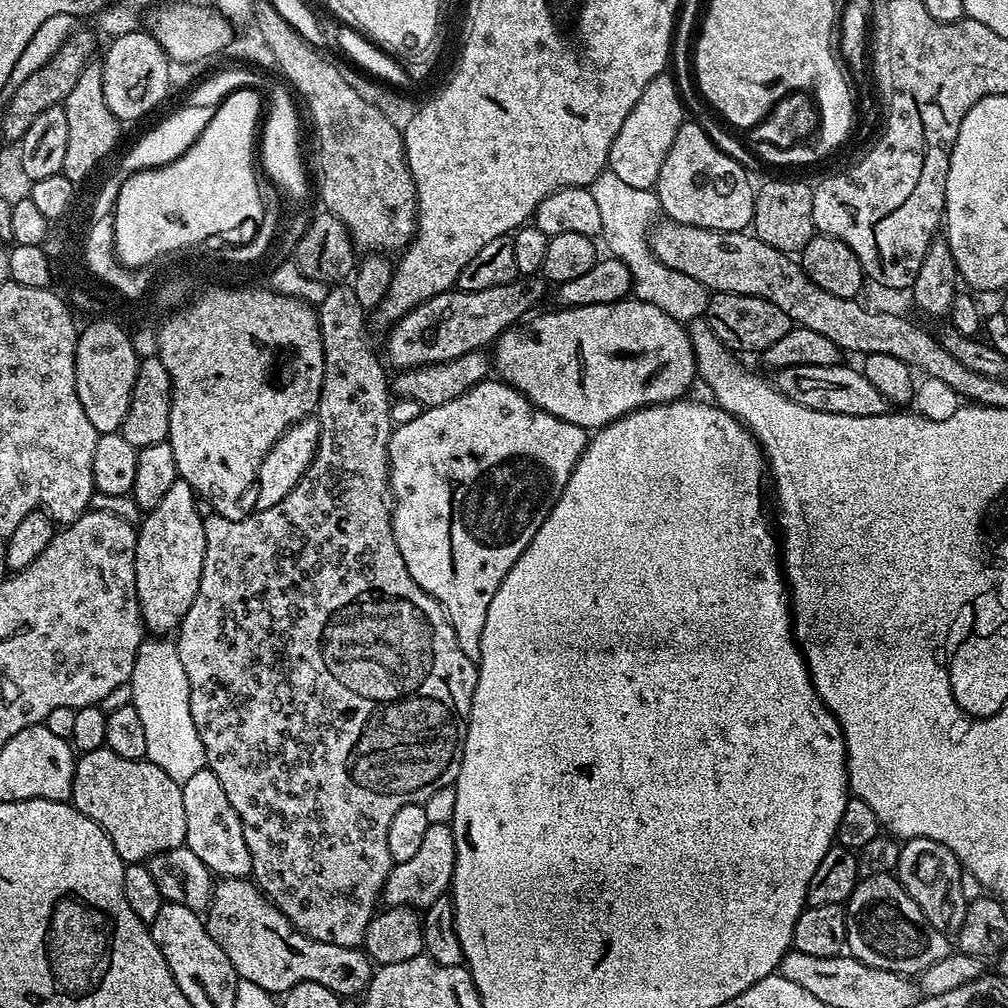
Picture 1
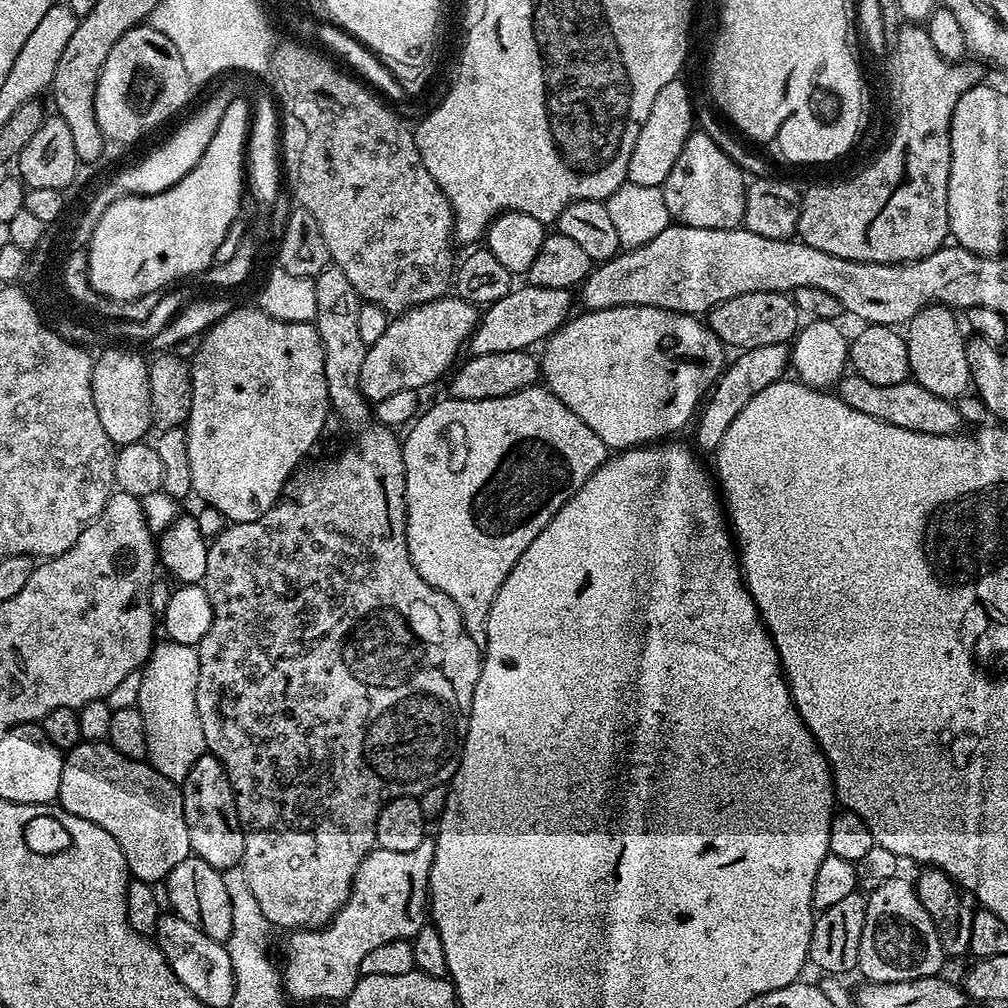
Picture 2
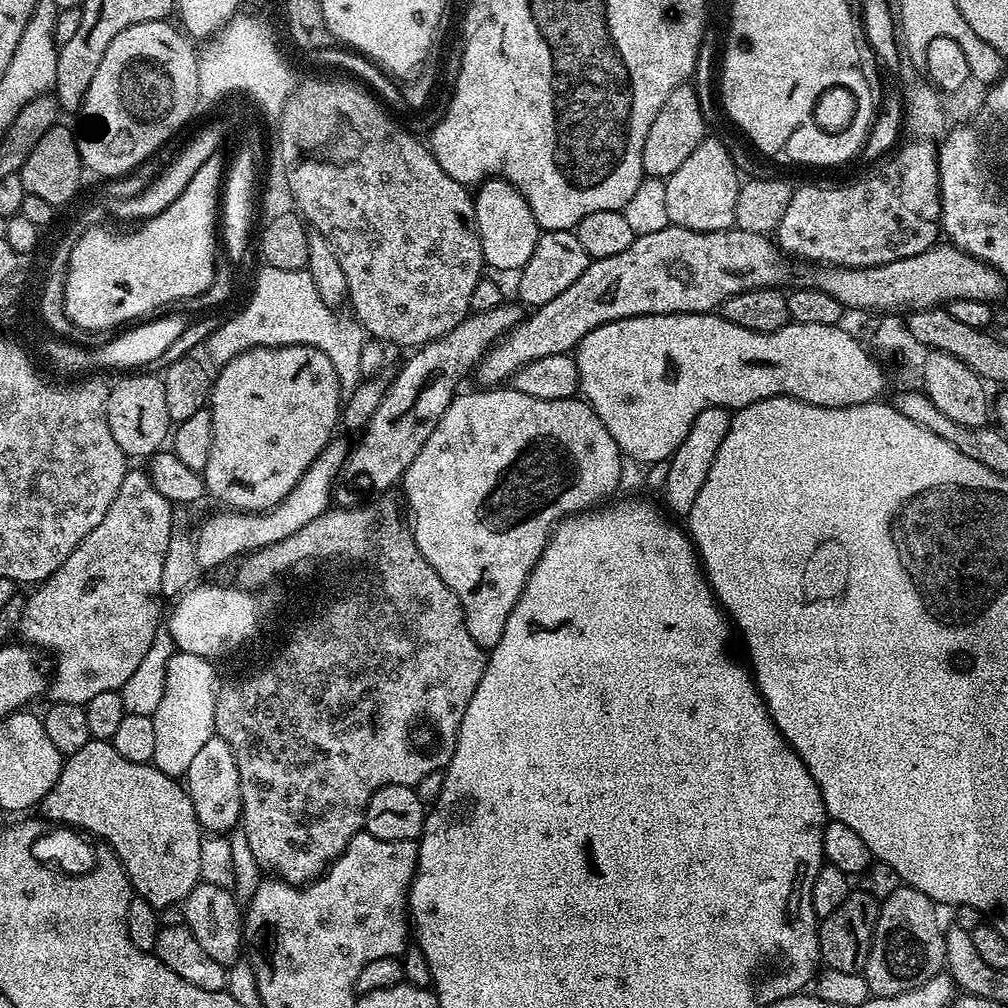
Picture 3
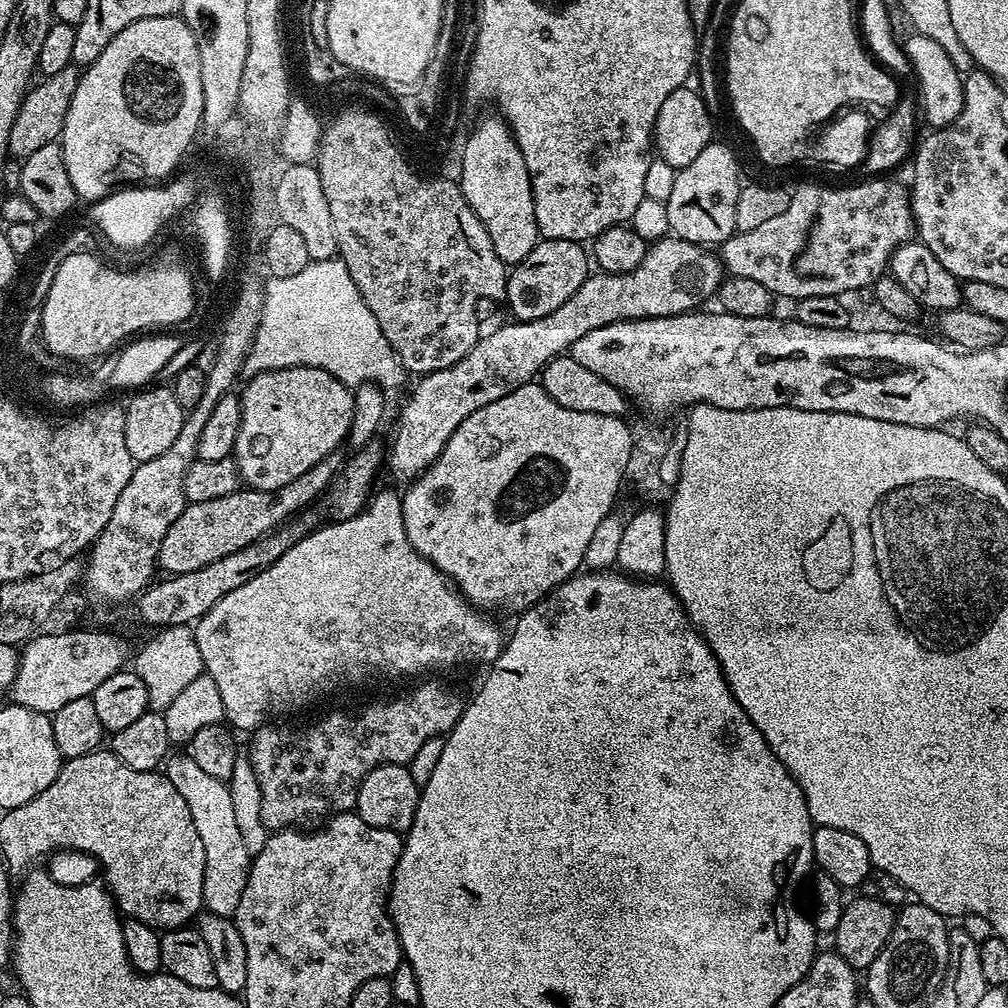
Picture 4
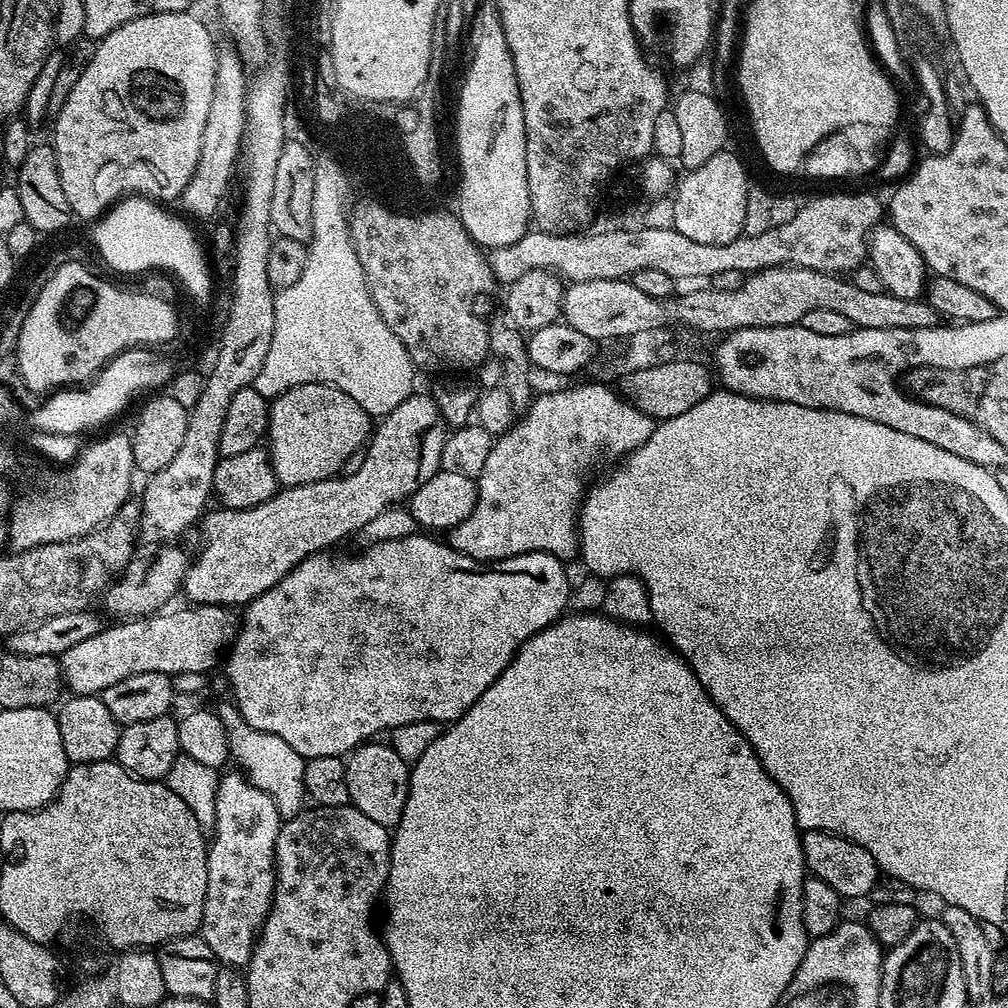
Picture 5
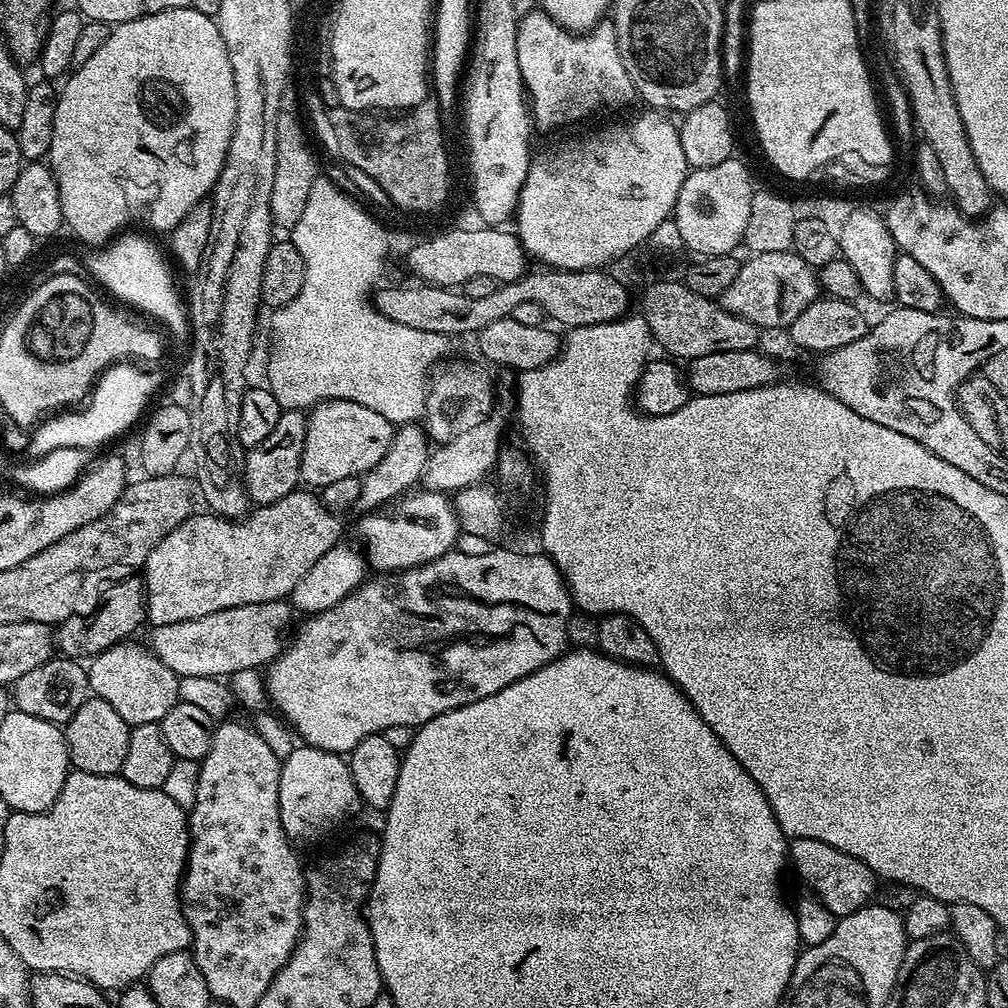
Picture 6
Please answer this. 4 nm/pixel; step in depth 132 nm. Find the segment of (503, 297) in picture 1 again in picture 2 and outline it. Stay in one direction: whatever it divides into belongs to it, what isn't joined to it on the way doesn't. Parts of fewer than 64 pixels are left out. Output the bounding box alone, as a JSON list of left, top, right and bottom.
[358,294,481,402]

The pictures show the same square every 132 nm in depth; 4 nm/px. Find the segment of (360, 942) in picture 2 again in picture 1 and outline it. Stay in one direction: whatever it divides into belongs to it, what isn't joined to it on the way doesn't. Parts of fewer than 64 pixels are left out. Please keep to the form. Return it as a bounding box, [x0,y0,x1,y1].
[382,824,454,910]

